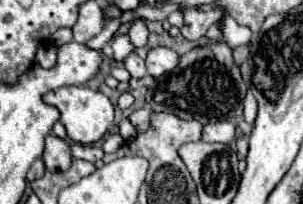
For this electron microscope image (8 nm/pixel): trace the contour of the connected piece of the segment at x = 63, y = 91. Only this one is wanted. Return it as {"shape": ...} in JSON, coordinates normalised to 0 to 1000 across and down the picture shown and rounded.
{"shape":[[[201,422],[188,441],[155,451],[142,490],[195,529],[201,598],[221,627],[221,667],[261,706],[307,706],[333,686],[353,657],[353,637],[373,618],[373,588],[380,588],[380,529],[366,490],[340,451],[300,441],[287,422]]]}

